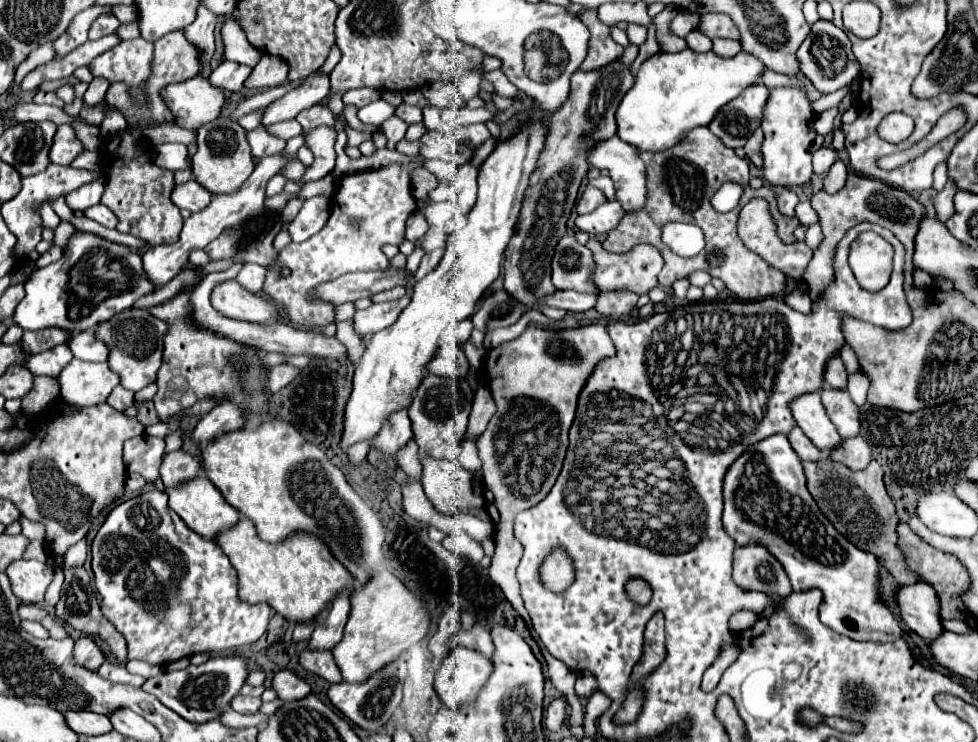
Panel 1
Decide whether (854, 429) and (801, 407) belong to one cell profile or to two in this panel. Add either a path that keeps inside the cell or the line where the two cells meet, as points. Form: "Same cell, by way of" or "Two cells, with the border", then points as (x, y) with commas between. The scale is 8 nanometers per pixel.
Two cells, with the border (821, 391), (822, 404), (832, 424), (834, 424), (843, 439)

